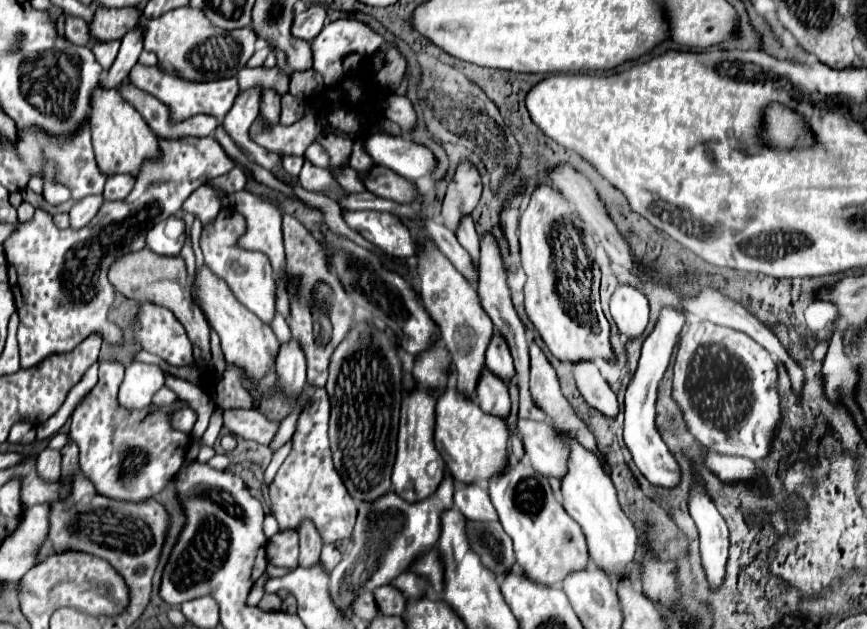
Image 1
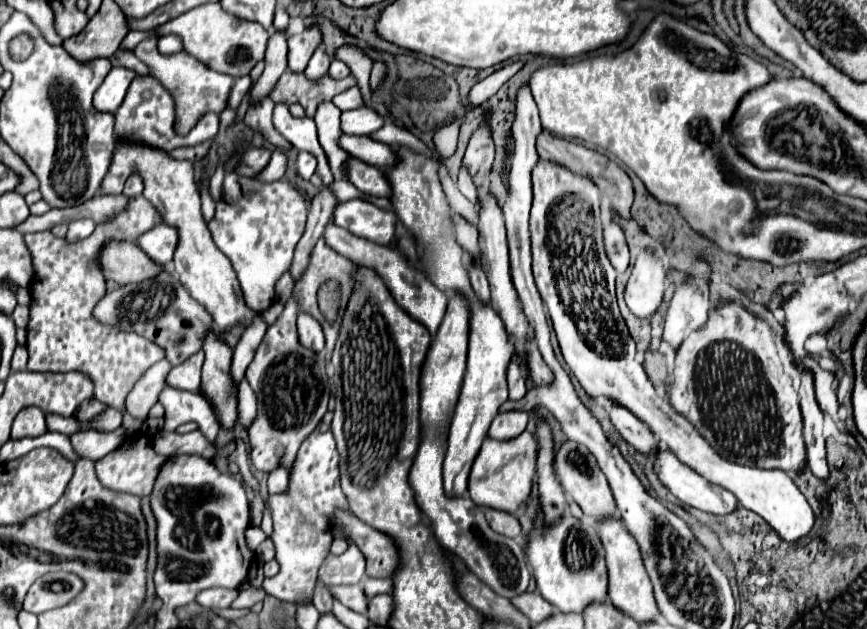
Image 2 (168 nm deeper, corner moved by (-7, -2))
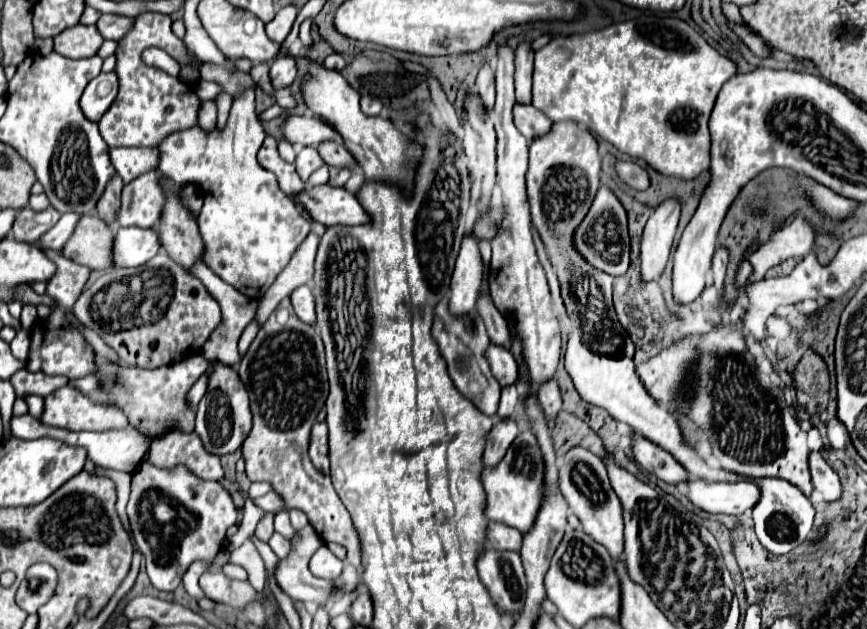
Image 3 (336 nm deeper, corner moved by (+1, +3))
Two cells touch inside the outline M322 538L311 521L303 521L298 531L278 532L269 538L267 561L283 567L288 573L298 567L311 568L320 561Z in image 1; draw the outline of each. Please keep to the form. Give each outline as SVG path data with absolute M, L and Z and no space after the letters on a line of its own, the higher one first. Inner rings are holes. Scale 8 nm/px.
M303 521L299 527L299 546L298 567L311 568L320 561L322 553L322 538L311 521Z
M298 531L278 532L267 542L267 561L272 562L276 567L286 568L288 573L298 568L299 553Z

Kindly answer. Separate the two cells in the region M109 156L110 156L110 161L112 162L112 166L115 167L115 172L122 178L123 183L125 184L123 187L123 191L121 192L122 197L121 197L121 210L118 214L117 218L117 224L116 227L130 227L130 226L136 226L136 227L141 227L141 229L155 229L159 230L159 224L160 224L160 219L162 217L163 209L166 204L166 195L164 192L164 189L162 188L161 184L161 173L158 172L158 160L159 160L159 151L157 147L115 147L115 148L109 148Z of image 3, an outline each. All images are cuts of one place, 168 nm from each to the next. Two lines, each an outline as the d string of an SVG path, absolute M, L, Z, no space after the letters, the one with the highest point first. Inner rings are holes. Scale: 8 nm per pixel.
M115 147L109 148L109 156L115 172L128 184L142 172L158 167L159 151L157 147Z
M157 168L125 184L121 192L121 210L116 227L136 226L159 230L160 219L166 204L166 195Z

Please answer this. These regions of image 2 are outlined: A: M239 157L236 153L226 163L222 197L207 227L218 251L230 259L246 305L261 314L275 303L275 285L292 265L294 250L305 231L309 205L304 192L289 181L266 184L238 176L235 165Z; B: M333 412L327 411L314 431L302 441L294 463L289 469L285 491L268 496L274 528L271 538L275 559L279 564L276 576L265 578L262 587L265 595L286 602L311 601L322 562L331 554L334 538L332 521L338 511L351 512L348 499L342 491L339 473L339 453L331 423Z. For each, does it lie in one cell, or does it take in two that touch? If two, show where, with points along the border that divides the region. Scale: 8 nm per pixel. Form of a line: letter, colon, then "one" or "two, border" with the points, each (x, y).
A: one
B: one

